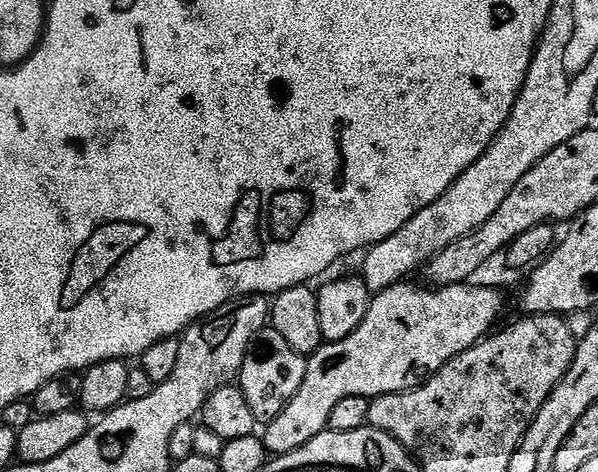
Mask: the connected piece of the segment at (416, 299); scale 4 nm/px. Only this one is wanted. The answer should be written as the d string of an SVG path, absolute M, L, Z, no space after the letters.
M403 281L377 292L371 298L368 317L364 317L356 333L344 337L344 341L323 342L320 350L309 356L300 389L289 405L265 424L266 435L261 436L261 441L271 456L292 453L312 441L312 437L327 430L328 417L332 417L332 405L344 401L344 397L372 400L377 395L408 391L436 374L460 353L475 347L495 330L494 322L502 311L502 295L496 288L474 287L470 283L457 283L451 287L425 286L417 287L414 281Z

